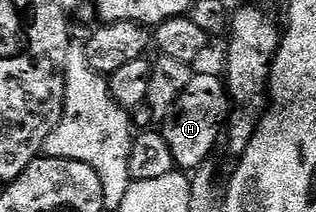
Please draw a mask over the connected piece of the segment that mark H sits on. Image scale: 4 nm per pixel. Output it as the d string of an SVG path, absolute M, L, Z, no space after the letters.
M199 71L192 82L188 82L188 90L180 94L160 125L162 137L166 139L168 150L179 169L197 170L211 159L210 155L213 154L218 139L223 139L231 107L230 93L227 92L221 75L213 76L210 72Z

